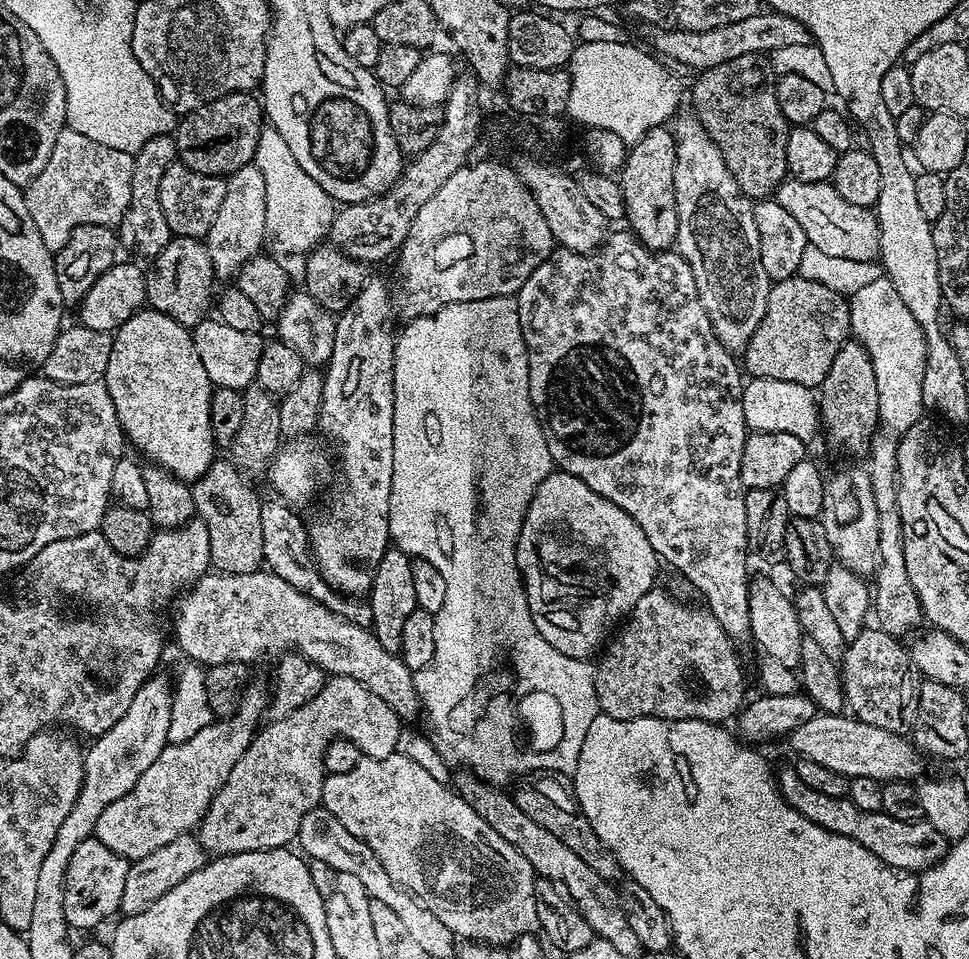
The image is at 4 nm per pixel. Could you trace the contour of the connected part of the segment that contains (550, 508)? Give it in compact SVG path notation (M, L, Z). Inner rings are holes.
M554 470L540 483L526 510L516 543L516 565L524 580L534 626L556 652L575 660L595 657L613 629L631 613L638 598L653 591L656 564L658 557L654 546L634 517L590 490L582 478L559 470Z

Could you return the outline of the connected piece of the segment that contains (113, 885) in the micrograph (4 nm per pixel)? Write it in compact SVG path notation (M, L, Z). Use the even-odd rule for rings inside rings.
M90 838L74 850L74 858L70 858L70 866L66 870L66 886L64 887L64 909L66 922L73 928L92 928L103 920L120 912L122 892L126 890L129 861L123 860L114 850L102 846L102 842Z

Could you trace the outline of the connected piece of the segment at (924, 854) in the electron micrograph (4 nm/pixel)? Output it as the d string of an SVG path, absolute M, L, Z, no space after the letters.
M792 766L782 769L781 772L779 769L778 783L780 785L780 793L784 795L784 801L794 810L801 812L806 818L810 818L810 822L814 822L834 834L842 834L842 838L850 838L854 842L858 842L858 846L866 846L866 850L870 850L870 854L874 854L879 860L886 862L899 873L923 872L925 868L930 868L932 865L937 864L948 853L949 840L943 837L938 830L934 830L934 826L926 819L916 820L911 824L910 822L902 822L902 818L894 818L882 810L879 812L858 810L858 806L854 806L854 802L850 799L827 796L810 786L806 786L806 782L802 782L802 778L796 773L795 767Z

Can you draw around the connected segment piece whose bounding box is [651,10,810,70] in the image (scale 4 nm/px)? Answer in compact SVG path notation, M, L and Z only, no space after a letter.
M761 10L756 16L742 18L742 22L730 22L730 26L718 26L714 30L702 32L665 32L660 30L655 35L651 47L657 57L663 58L673 65L685 64L688 68L696 68L695 70L722 66L722 62L730 62L734 58L743 56L771 54L774 50L780 50L782 46L798 46L809 43L810 40L808 27L788 16L781 15L780 12L771 10Z

